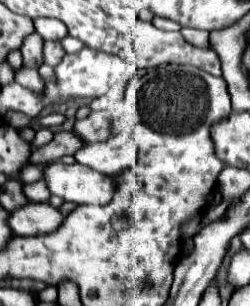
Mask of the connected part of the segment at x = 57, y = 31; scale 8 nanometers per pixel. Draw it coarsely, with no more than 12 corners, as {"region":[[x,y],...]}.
{"region":[[35,18],[43,40],[63,40],[67,28],[55,18]]}

